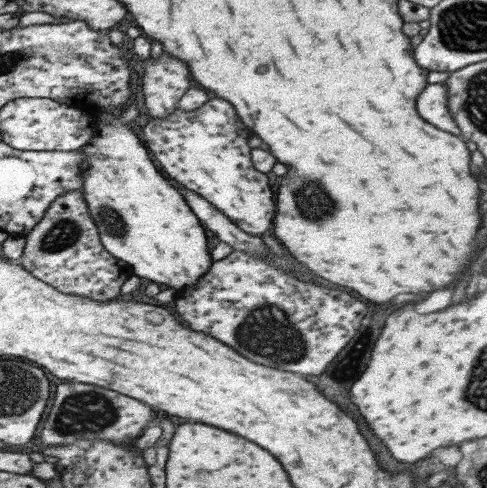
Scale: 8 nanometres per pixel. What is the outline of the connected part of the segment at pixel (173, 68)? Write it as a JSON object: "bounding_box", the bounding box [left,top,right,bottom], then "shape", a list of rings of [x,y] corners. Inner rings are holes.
{"bounding_box":[143,52,191,118],"shape":[[[163,52],[156,59],[143,61],[144,104],[150,116],[165,118],[179,107],[179,101],[191,86],[191,74],[185,62]]]}

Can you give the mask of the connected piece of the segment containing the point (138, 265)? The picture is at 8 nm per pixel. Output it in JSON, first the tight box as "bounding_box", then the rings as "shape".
{"bounding_box":[81,103,215,294],"shape":[[[131,103],[127,107],[127,112],[119,115],[119,118],[113,118],[113,115],[104,113],[96,116],[95,121],[100,132],[89,145],[81,149],[88,157],[84,163],[86,166],[86,173],[83,174],[85,177],[84,196],[86,196],[91,216],[98,225],[102,243],[107,252],[130,265],[137,277],[175,288],[179,294],[183,290],[195,288],[215,263],[211,256],[212,250],[209,250],[209,238],[201,220],[184,200],[181,192],[177,192],[173,183],[165,180],[163,174],[155,168],[153,160],[149,158],[148,149],[141,144],[137,134],[131,130],[129,122],[137,118],[139,114],[141,114],[141,108],[137,103]]]}

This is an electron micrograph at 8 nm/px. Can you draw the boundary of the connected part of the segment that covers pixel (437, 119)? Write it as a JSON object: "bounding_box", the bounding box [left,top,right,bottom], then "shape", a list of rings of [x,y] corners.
{"bounding_box":[415,84,460,136],"shape":[[[429,84],[419,100],[415,102],[417,112],[423,120],[427,120],[429,124],[433,124],[435,128],[443,130],[443,132],[451,133],[454,136],[460,134],[459,128],[455,125],[449,109],[447,109],[447,93],[445,93],[445,85]]]}

